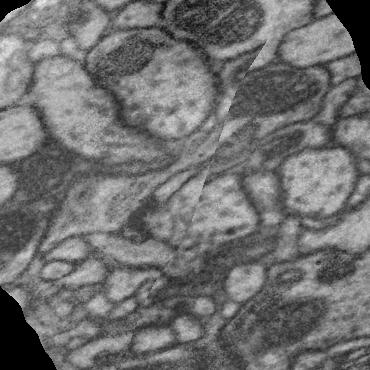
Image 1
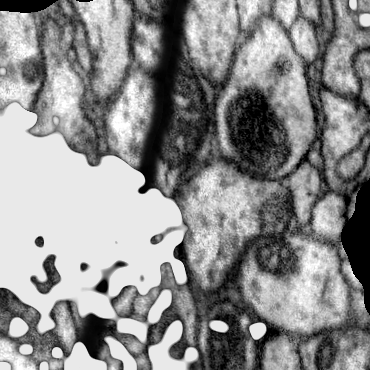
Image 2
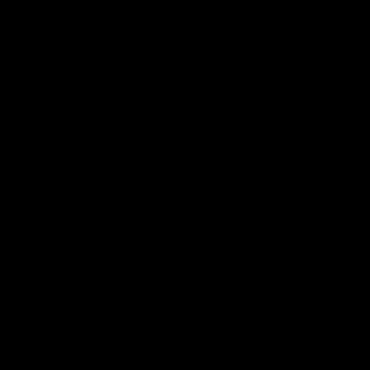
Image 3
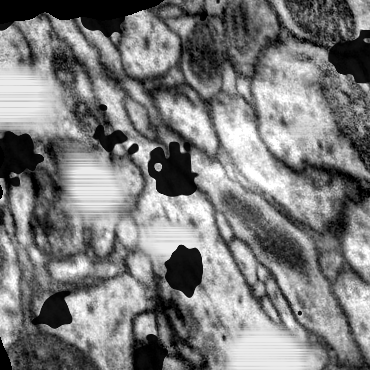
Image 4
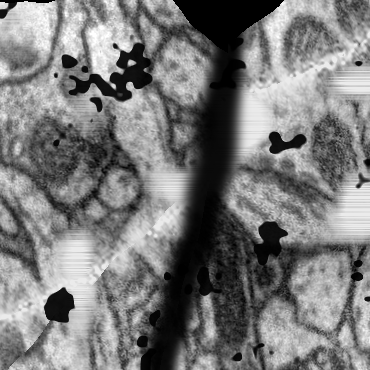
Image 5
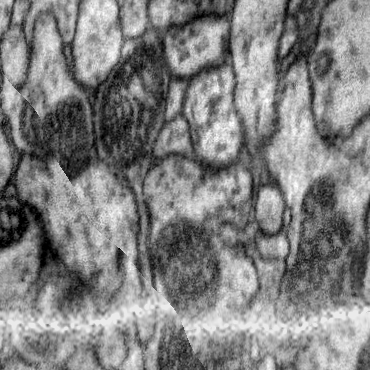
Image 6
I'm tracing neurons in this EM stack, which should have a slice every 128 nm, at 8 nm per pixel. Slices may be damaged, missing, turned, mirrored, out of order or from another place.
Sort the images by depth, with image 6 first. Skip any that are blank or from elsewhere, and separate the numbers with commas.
6, 2, 1, 5, 4

